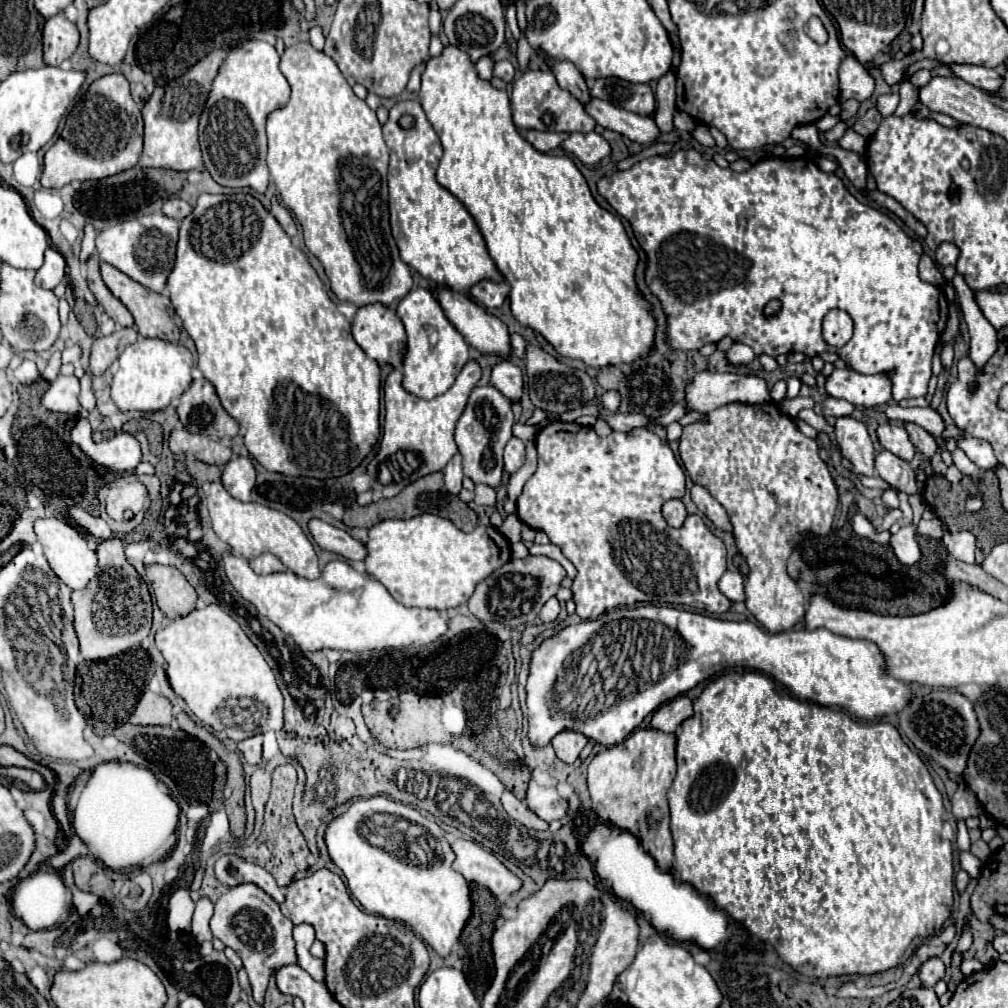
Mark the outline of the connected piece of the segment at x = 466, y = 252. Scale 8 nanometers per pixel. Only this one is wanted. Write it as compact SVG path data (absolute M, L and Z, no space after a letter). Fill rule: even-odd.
M417 99L399 101L389 111L389 121L383 125L383 137L391 149L389 223L393 239L397 239L401 259L421 277L463 293L467 293L481 279L501 281L503 277L489 257L483 235L473 217L457 197L435 181L435 171L443 149ZM403 115L411 115L415 125L403 129L399 125Z

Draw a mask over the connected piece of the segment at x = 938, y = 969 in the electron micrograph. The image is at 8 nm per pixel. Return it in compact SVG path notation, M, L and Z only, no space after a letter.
M939 957L927 959L927 961L921 965L921 969L919 969L919 977L921 977L921 983L923 983L925 987L935 985L939 979L945 977L945 965L943 965L943 961L941 961Z

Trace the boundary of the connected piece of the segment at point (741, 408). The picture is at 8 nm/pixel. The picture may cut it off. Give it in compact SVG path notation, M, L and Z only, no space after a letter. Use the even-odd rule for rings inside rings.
M777 401L757 405L727 403L707 413L707 421L693 421L683 427L679 457L693 483L705 485L729 515L737 549L749 565L745 585L747 609L769 633L795 627L805 613L805 595L787 575L787 559L793 551L805 547L813 539L829 535L837 513L837 487L827 463L819 457L817 441L805 437L795 421L783 415Z

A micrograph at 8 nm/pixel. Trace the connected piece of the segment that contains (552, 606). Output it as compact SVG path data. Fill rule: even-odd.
M551 597L551 599L549 599L549 601L547 601L543 607L541 607L539 617L541 617L541 621L543 621L543 623L551 623L551 621L555 621L555 619L557 619L559 611L561 611L559 601L557 601L555 597Z

